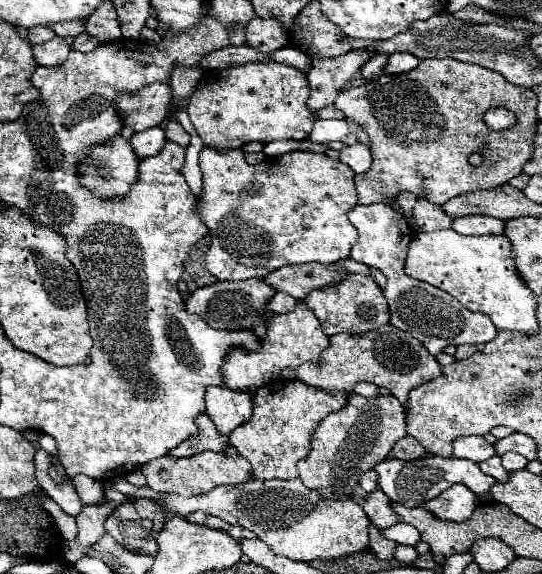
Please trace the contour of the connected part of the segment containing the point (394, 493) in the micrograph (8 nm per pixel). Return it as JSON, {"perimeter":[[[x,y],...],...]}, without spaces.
{"perimeter":[[[426,455],[426,457],[414,459],[414,461],[384,459],[374,469],[378,471],[378,485],[390,497],[390,501],[402,503],[406,507],[424,505],[426,501],[438,497],[442,491],[446,491],[448,487],[452,487],[456,483],[466,485],[476,495],[484,495],[486,491],[490,491],[492,485],[496,485],[496,479],[486,475],[486,473],[482,473],[478,463],[468,461],[468,459],[456,459],[456,457],[444,459],[444,457],[438,457],[438,455]]]}

